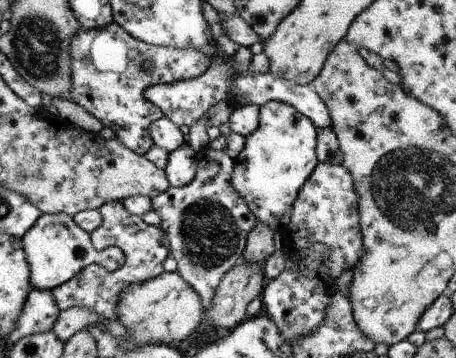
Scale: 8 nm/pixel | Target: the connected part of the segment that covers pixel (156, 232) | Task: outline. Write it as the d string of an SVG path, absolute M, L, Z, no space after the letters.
M120 200L106 202L99 210L103 222L90 234L91 239L98 250L118 246L126 256L124 265L114 271L108 271L100 264L92 264L62 286L55 287L52 293L62 310L67 310L71 306L88 306L105 318L117 320L119 293L129 285L155 278L164 271L162 263L168 257L169 239L160 226L146 224L142 216L129 212Z

